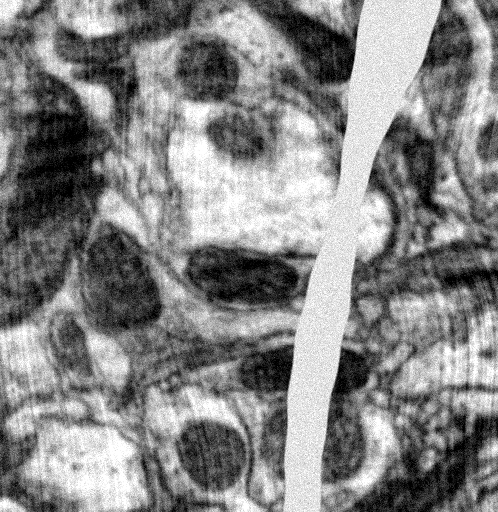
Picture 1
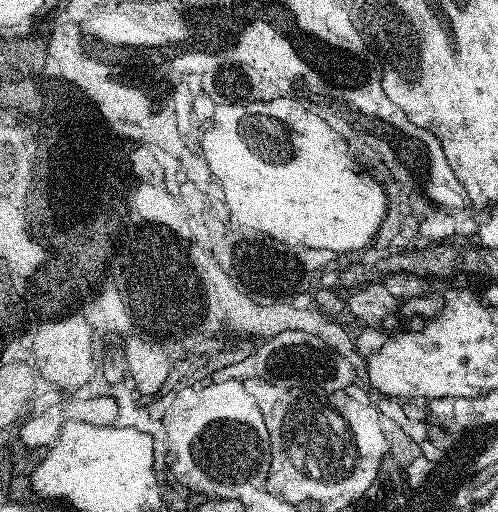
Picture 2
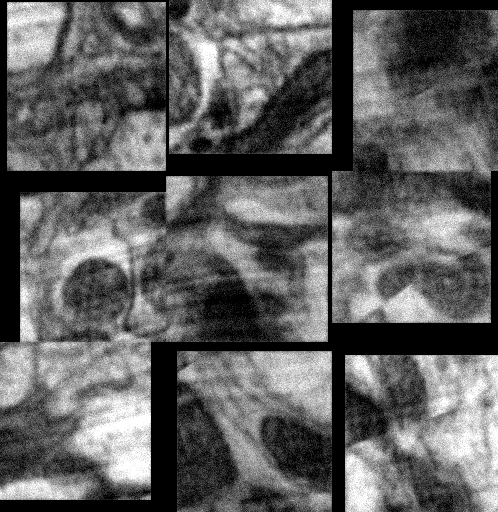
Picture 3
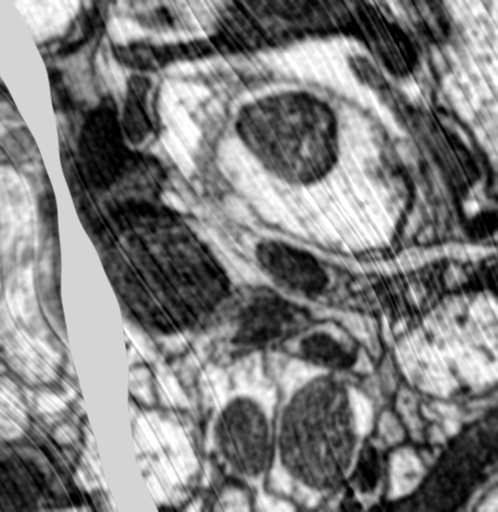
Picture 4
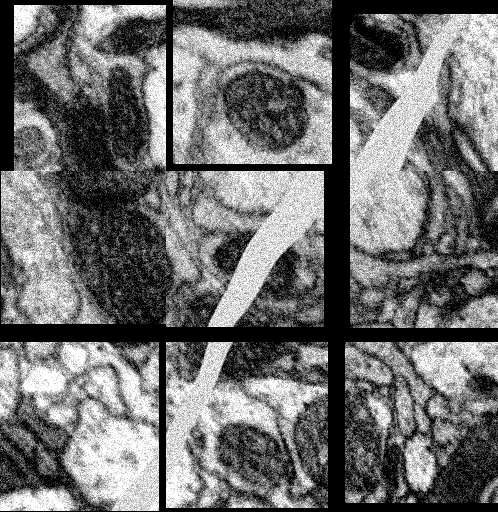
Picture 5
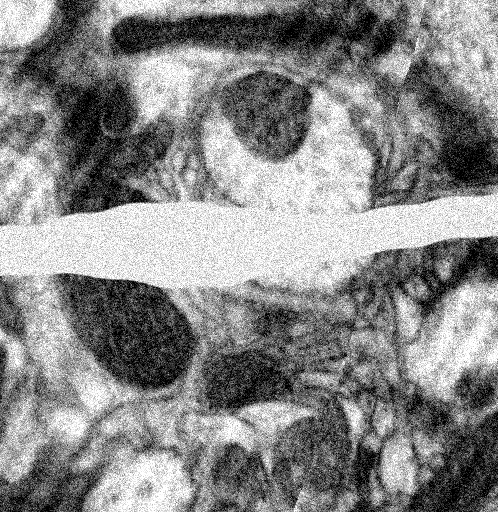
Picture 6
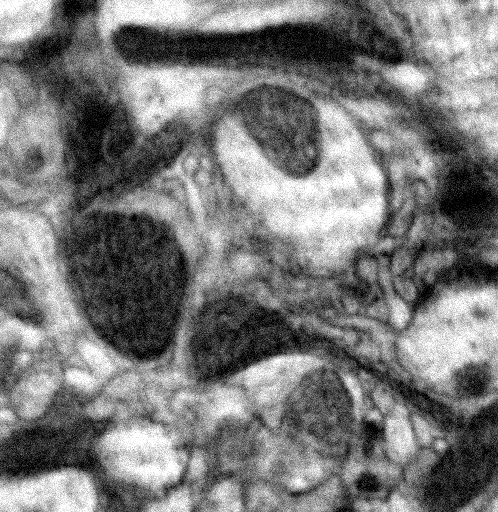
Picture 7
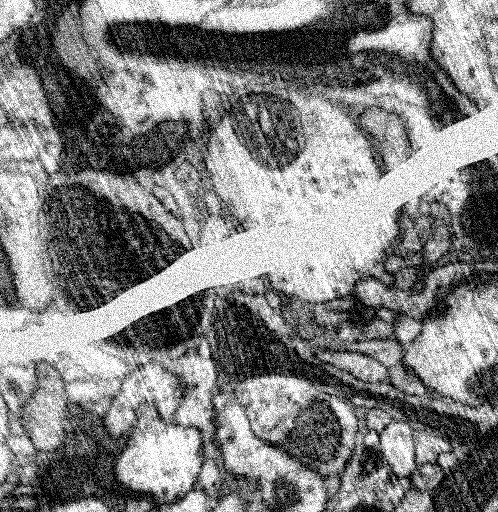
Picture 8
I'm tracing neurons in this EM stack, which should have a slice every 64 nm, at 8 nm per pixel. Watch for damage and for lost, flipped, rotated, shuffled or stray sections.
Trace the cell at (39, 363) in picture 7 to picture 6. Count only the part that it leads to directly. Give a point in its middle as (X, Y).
(16, 457)

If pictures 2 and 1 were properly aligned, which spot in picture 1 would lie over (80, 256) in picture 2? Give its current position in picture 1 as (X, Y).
(42, 246)

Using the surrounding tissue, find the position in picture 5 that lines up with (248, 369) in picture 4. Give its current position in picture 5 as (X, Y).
(231, 395)

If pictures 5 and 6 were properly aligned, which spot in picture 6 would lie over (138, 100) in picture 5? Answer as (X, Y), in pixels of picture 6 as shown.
(129, 90)

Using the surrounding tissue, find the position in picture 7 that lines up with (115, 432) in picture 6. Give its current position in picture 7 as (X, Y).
(114, 396)

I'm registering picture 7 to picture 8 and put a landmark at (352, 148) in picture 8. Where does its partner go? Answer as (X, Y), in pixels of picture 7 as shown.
(364, 161)

